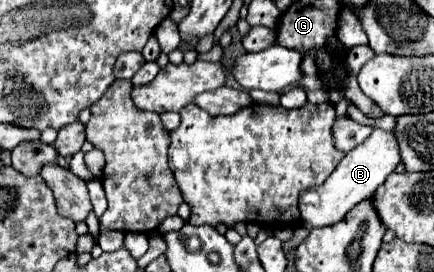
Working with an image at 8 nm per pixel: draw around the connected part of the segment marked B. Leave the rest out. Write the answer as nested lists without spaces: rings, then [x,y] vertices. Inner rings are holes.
[[[375,128],[373,134],[367,140],[363,140],[359,146],[355,146],[339,162],[335,172],[321,186],[309,188],[301,194],[299,210],[301,210],[303,226],[307,230],[313,230],[313,228],[331,226],[331,224],[343,220],[345,214],[355,204],[359,204],[361,200],[373,196],[373,192],[385,182],[385,178],[397,168],[399,162],[401,162],[401,156],[399,156],[399,146],[397,146],[397,140],[395,140],[395,132]]]

